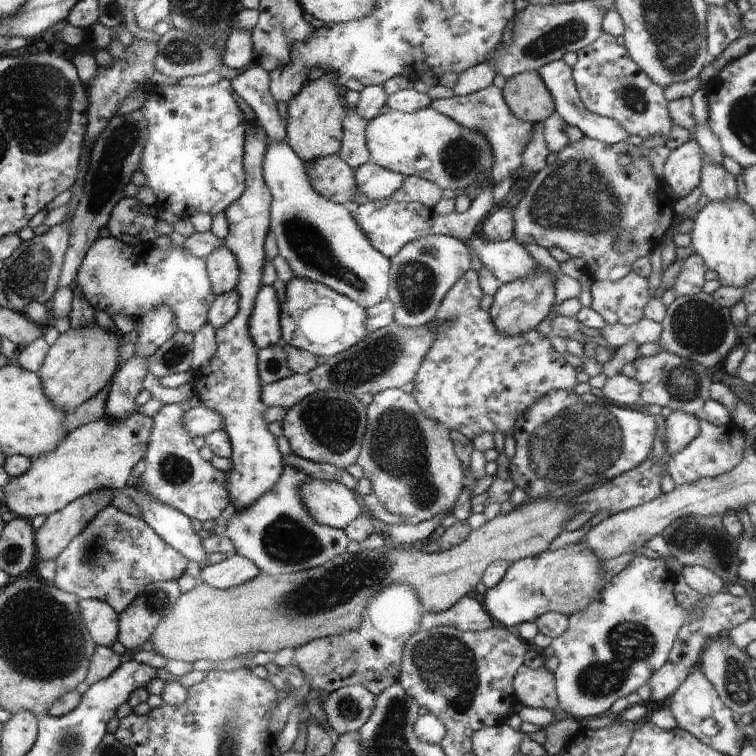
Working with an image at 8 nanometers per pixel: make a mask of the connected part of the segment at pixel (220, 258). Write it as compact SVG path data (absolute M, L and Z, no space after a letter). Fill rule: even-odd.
M220 246L205 259L205 262L214 296L236 289L240 281L240 268L236 256L228 248Z

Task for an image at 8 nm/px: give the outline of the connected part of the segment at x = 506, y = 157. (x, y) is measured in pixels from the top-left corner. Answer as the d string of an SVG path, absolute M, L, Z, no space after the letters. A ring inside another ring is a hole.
M494 84L470 95L457 94L452 98L431 100L431 108L443 116L452 118L460 126L480 130L488 136L488 142L494 154L494 164L492 164L492 174L490 174L492 186L496 186L502 178L519 175L519 158L532 138L533 124L514 117L503 99L501 90Z

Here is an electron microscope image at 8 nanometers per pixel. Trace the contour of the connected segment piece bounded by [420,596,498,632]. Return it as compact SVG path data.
M464 596L448 610L422 613L420 627L426 630L435 627L453 627L460 631L480 632L490 630L498 624L484 609L484 604L476 598Z

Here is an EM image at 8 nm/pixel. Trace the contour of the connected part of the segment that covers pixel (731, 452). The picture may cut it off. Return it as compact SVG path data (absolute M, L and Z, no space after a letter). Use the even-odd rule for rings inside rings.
M701 418L698 436L680 452L670 456L666 464L667 473L677 486L696 482L700 478L715 478L731 472L742 459L743 453L744 431L733 420L726 426L715 426Z

